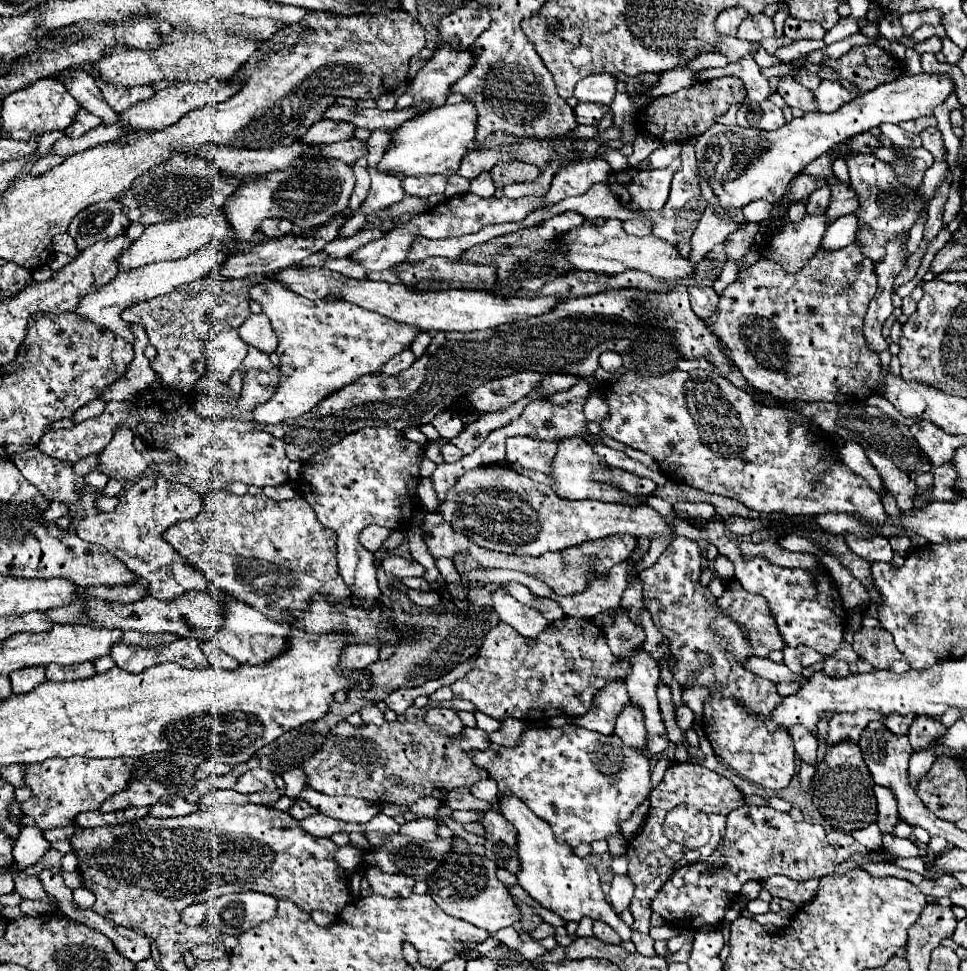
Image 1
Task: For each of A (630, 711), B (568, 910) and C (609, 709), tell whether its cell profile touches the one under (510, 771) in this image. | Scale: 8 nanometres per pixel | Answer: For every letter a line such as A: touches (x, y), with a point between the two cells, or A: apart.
A: touches (632, 748)
B: touches (538, 817)
C: touches (591, 730)

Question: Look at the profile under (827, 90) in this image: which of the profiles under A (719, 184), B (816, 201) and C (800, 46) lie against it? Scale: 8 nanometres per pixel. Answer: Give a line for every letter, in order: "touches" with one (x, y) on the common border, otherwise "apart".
A: touches (833, 111)
B: apart
C: apart

